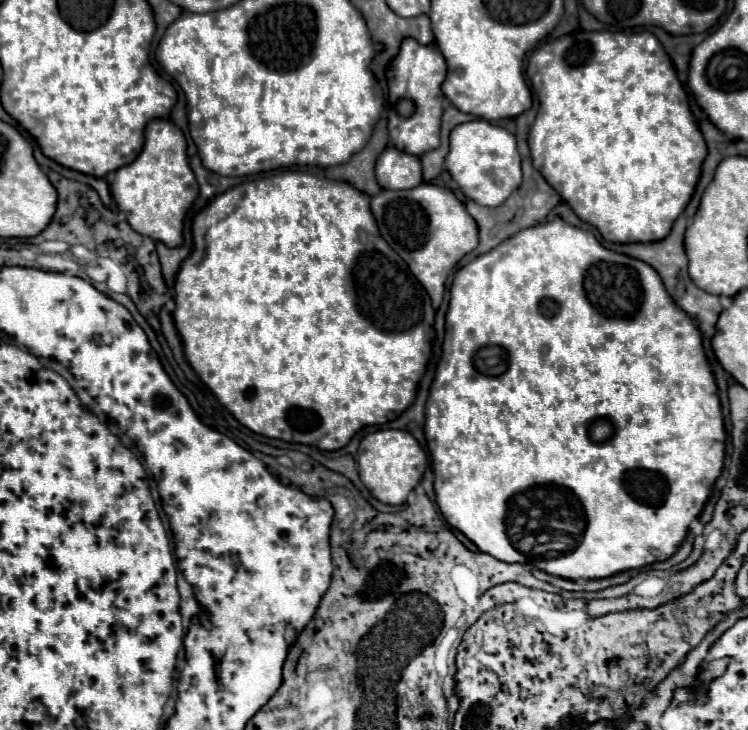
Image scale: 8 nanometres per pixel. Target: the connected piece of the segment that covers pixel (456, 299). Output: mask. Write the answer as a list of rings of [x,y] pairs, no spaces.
[[[562,218],[520,230],[456,272],[442,356],[426,402],[424,434],[432,454],[436,502],[446,522],[468,536],[480,552],[502,562],[526,564],[530,560],[534,568],[566,580],[598,580],[670,558],[684,540],[688,524],[702,512],[708,490],[722,472],[726,440],[718,388],[706,362],[700,332],[688,314],[670,300],[658,272],[642,260],[604,248],[592,232],[566,224]]]

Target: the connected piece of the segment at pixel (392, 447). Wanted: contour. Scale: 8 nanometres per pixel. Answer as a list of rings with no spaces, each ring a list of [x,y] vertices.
[[[376,430],[362,438],[358,448],[358,472],[370,494],[386,504],[404,504],[426,470],[426,454],[416,438],[404,430]]]

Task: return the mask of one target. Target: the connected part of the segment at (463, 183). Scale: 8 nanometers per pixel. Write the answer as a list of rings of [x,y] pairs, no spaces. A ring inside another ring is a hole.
[[[486,120],[458,124],[458,128],[450,132],[450,152],[446,156],[446,170],[458,182],[460,190],[468,200],[474,200],[480,206],[500,206],[522,182],[516,138],[508,130],[494,126]],[[488,170],[492,170],[504,184],[492,184],[492,180],[486,176]]]

